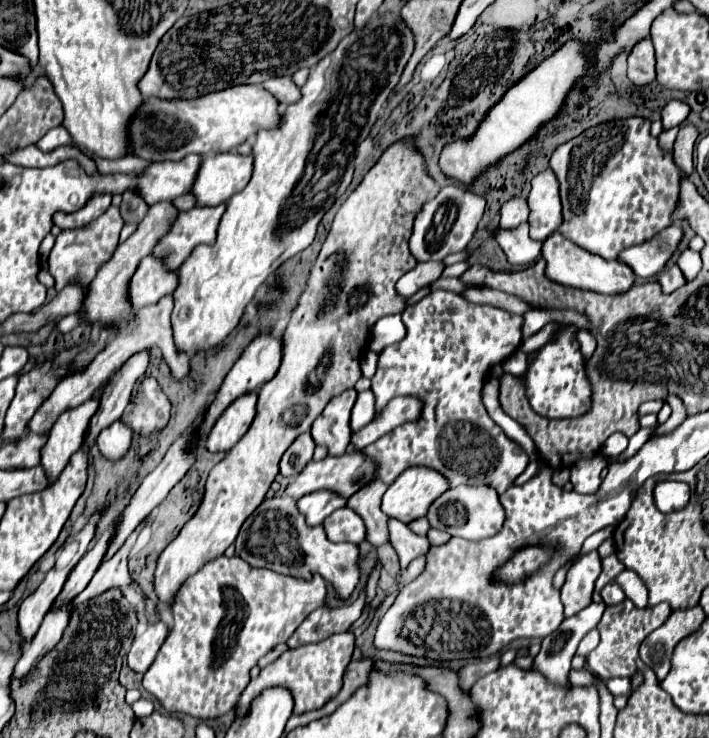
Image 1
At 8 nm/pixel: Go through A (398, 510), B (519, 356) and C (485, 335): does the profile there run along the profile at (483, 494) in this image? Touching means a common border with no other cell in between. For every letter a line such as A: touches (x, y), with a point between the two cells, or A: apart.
A: touches (435, 500)
B: apart
C: touches (476, 485)

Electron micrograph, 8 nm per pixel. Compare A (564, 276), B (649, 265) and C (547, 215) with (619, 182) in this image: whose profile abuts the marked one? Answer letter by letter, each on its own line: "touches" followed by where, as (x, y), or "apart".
A: touches (585, 248)
B: touches (644, 240)
C: touches (559, 196)

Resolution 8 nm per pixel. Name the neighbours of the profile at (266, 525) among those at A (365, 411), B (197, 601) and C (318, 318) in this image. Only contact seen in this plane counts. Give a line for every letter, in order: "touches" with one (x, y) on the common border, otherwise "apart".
A: apart
B: touches (281, 573)
C: touches (245, 520)

